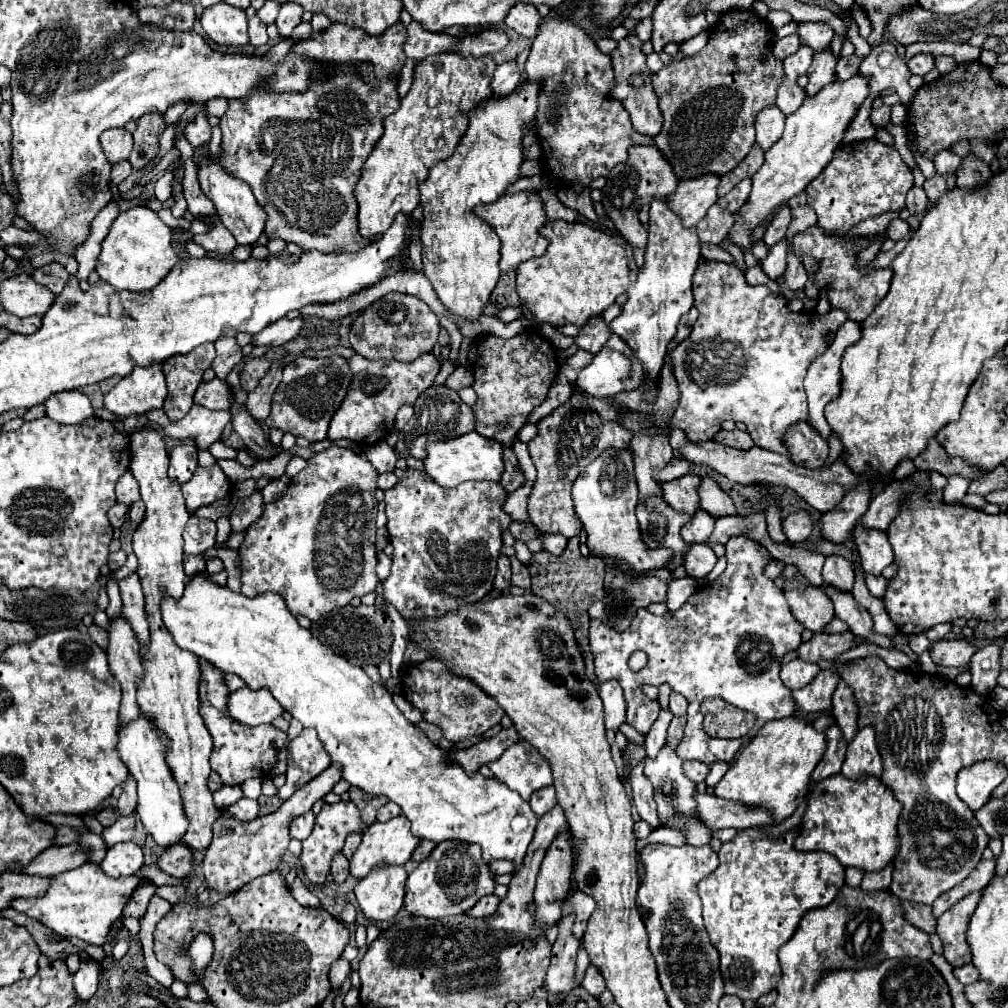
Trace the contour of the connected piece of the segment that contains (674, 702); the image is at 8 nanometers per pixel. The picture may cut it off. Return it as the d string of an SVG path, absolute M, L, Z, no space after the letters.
M671 694L671 700L669 700L669 710L673 716L687 716L687 700L681 696L681 694Z

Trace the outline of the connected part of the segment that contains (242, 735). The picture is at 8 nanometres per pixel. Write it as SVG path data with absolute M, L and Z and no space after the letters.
M201 660L201 670L203 670L203 676L199 686L199 702L201 702L201 716L205 720L205 726L209 734L213 736L213 754L209 760L211 768L221 776L223 784L229 784L229 786L243 784L247 778L265 778L267 774L273 772L279 750L287 742L287 734L273 728L271 724L249 728L239 722L231 722L225 710L229 690L225 682L221 680L221 672L213 668L207 660Z

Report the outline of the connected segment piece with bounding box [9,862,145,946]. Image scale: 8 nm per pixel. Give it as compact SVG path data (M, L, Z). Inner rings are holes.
M83 864L79 868L61 872L49 878L49 888L45 894L35 898L15 898L9 906L17 912L23 912L29 918L39 920L53 932L65 938L79 938L87 944L103 946L111 924L121 918L123 906L129 900L129 894L141 884L145 876L129 876L129 878L109 878L97 864Z

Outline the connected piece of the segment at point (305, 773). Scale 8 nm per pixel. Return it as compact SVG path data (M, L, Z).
M303 728L303 732L291 740L287 748L287 782L279 788L277 796L287 800L295 790L303 788L329 768L329 764L329 754L325 754L317 732L313 728Z

